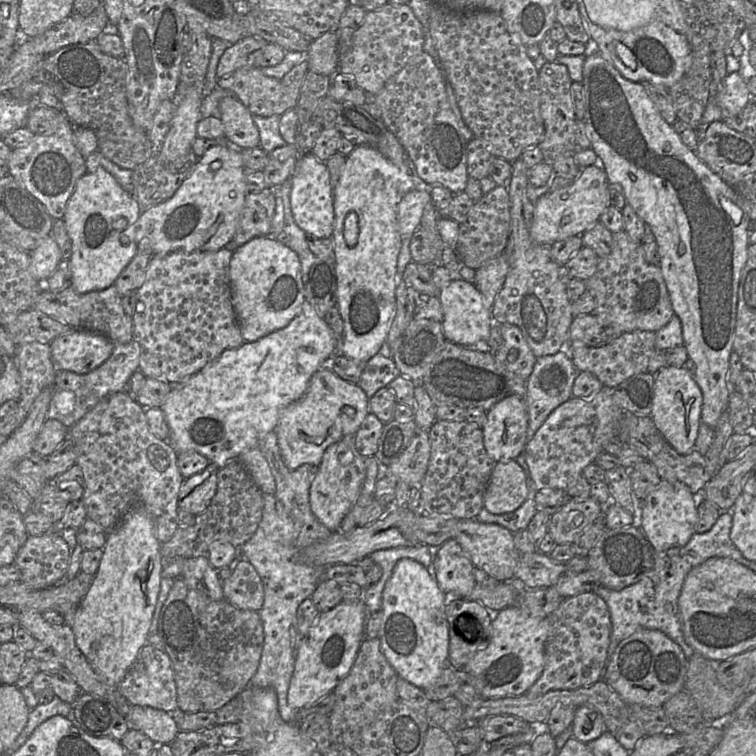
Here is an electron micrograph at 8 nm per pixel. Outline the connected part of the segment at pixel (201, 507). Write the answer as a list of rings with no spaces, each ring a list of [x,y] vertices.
[[[210,462],[200,473],[184,479],[178,495],[178,507],[194,516],[202,513],[211,503],[217,489],[219,468]]]

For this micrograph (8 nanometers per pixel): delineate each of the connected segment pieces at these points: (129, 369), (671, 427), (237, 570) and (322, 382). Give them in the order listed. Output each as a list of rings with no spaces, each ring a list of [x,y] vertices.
[[[134,340],[114,343],[110,357],[99,367],[86,374],[59,370],[54,383],[54,392],[47,411],[47,418],[59,420],[67,428],[72,427],[102,398],[126,389],[127,384],[139,370],[140,347]]]
[[[666,365],[655,374],[651,418],[666,441],[681,455],[689,454],[695,449],[702,402],[701,389],[684,366]]]
[[[246,559],[237,562],[231,576],[222,582],[222,590],[226,601],[236,608],[258,612],[263,606],[263,583]]]
[[[323,365],[310,378],[305,394],[280,415],[275,430],[285,466],[289,470],[303,464],[319,466],[325,450],[343,437],[355,435],[369,412],[364,390],[340,378],[329,365]]]

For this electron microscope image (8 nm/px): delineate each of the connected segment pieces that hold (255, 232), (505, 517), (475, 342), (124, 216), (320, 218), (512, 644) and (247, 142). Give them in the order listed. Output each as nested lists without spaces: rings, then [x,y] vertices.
[[[275,190],[248,192],[233,240],[227,246],[231,251],[258,236],[270,235],[275,213]]]
[[[521,453],[517,456],[515,461],[522,467],[527,478],[528,496],[524,503],[514,512],[505,514],[492,514],[486,508],[482,507],[475,517],[476,520],[482,523],[499,524],[512,531],[512,533],[527,529],[531,519],[538,511],[535,505],[535,496],[538,490],[530,476],[530,470],[524,454]]]
[[[453,278],[438,292],[443,311],[442,331],[447,341],[463,347],[486,345],[493,321],[489,306],[477,287],[462,278]]]
[[[102,166],[77,180],[63,216],[72,242],[69,259],[72,277],[69,284],[75,291],[99,291],[115,283],[137,252],[135,222],[141,213],[138,202]]]
[[[300,152],[300,157],[291,177],[290,206],[294,220],[306,234],[316,238],[332,236],[334,206],[330,172],[326,163],[319,160],[312,152]]]
[[[511,605],[493,614],[491,632],[492,638],[489,645],[472,657],[464,670],[474,678],[478,693],[482,698],[501,699],[525,694],[539,679],[544,669],[545,644],[549,635],[547,617],[531,615],[528,610]]]
[[[232,94],[225,95],[219,102],[218,117],[221,119],[226,141],[238,148],[254,148],[260,144],[257,126],[251,112]]]

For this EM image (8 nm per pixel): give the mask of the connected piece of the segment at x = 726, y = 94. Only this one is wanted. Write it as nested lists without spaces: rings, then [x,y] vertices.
[[[728,74],[722,81],[721,90],[716,96],[716,102],[721,109],[723,119],[740,113],[750,102],[752,96],[745,81],[739,74]]]

